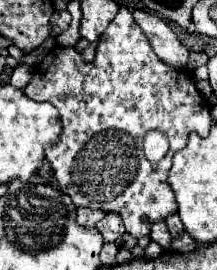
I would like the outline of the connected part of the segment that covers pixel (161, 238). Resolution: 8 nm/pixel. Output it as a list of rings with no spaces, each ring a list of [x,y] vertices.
[[[157,222],[157,224],[153,226],[153,230],[151,230],[151,240],[155,240],[163,250],[169,250],[173,238],[171,238],[165,222]]]

